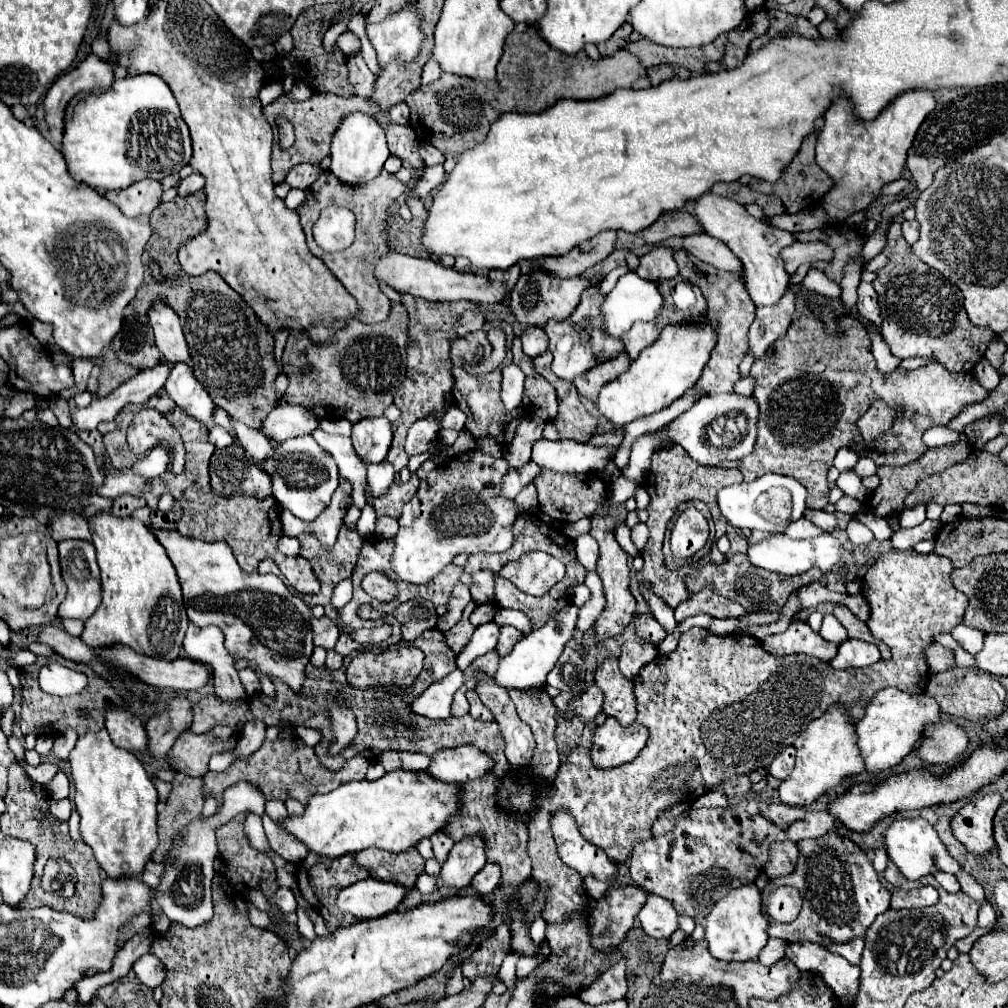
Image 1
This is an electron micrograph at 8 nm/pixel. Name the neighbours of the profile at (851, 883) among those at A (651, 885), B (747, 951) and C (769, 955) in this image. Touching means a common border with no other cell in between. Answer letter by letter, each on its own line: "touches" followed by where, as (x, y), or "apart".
A: touches (815, 837)
B: touches (767, 931)
C: touches (780, 938)

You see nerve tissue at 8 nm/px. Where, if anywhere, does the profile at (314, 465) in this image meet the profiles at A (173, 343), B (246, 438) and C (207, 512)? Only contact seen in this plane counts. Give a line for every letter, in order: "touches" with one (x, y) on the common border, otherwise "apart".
A: apart
B: touches (270, 458)
C: touches (276, 502)

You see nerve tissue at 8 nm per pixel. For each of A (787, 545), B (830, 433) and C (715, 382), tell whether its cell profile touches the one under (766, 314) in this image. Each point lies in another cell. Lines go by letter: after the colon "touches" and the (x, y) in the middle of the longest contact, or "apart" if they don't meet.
A: apart
B: touches (777, 338)
C: touches (748, 331)

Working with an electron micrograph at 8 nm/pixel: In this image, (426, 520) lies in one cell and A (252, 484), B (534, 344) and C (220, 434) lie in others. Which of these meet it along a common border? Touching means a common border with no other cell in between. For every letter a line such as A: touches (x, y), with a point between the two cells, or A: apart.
A: apart
B: apart
C: apart

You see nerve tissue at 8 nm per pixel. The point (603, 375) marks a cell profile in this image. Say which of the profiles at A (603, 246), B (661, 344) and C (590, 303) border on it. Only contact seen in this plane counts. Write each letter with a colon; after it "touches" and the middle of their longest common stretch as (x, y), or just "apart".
A: apart
B: touches (613, 380)
C: touches (599, 364)

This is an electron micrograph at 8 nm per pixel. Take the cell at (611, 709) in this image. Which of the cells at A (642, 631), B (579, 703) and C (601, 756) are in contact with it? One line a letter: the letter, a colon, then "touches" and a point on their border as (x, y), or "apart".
A: apart
B: touches (603, 695)
C: touches (619, 722)

